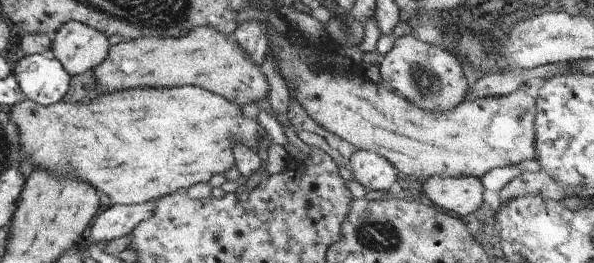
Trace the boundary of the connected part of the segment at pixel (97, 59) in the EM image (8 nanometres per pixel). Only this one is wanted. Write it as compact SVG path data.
M71 20L51 36L49 52L72 76L97 67L105 59L109 46L105 34Z

